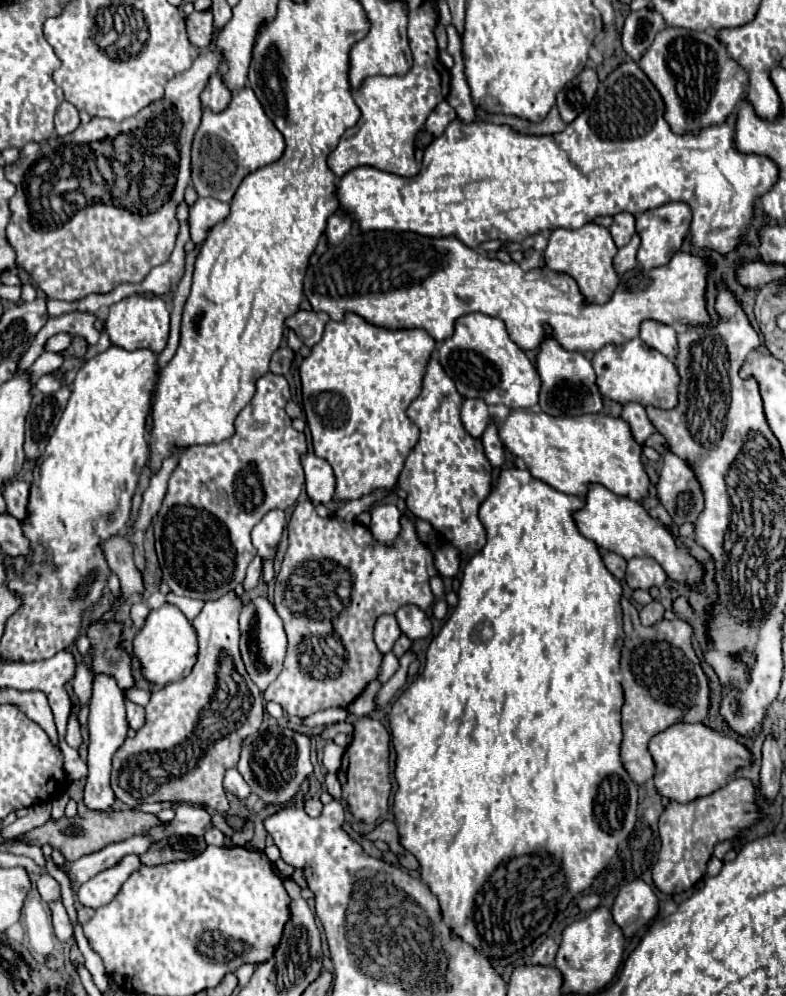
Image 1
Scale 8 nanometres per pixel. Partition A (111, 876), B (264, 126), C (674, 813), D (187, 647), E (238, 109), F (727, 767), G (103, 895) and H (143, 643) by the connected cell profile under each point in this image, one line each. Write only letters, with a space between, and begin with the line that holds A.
A G
B E
C
D H
F

